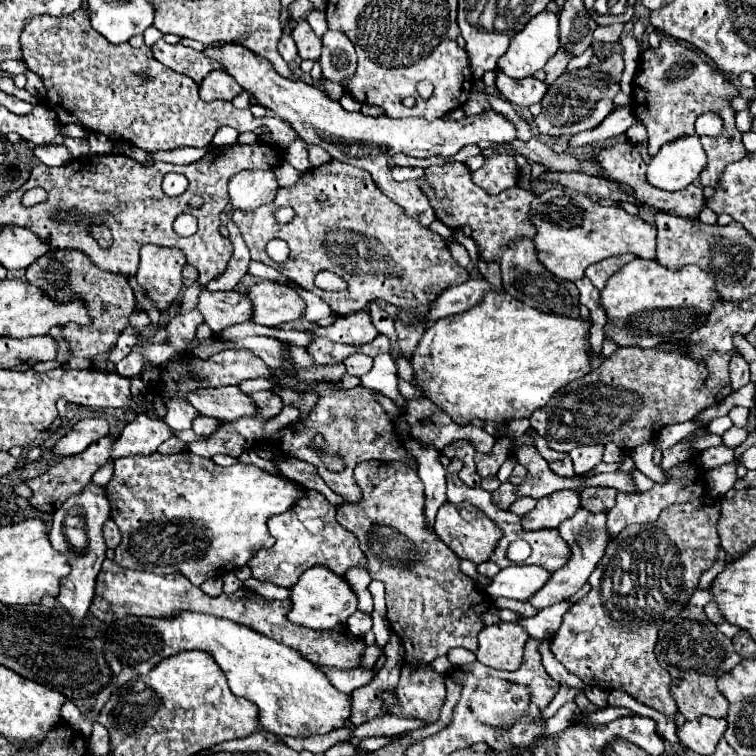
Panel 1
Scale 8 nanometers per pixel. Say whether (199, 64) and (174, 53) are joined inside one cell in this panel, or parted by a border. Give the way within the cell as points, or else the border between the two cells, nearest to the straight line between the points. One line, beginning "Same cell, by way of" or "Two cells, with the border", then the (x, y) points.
Same cell, by way of (189, 51)

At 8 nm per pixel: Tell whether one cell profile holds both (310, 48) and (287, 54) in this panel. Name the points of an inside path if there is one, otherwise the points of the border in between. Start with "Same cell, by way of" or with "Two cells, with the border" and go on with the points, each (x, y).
Two cells, with the border (291, 33), (296, 48), (298, 49), (298, 57)

